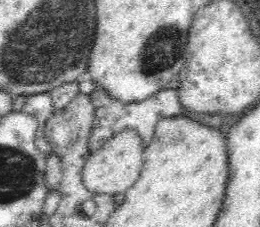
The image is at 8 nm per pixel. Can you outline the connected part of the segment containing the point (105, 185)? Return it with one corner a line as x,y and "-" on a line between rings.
125,129
117,132
114,137
92,152
84,164
81,178
90,193
113,196
126,193
131,185
139,178
143,161
143,145
141,137
135,129

